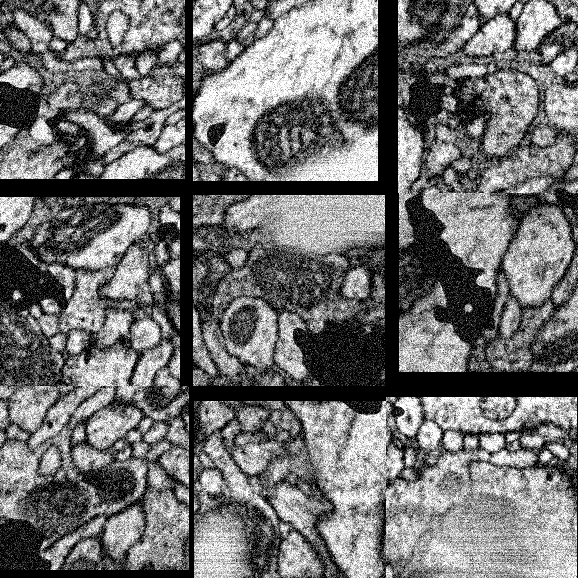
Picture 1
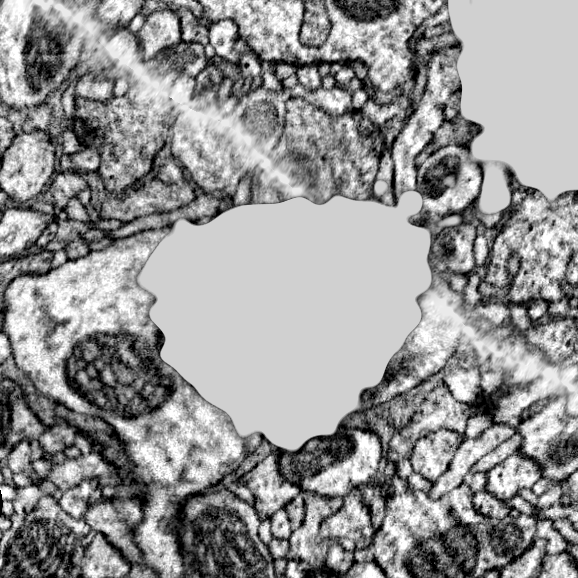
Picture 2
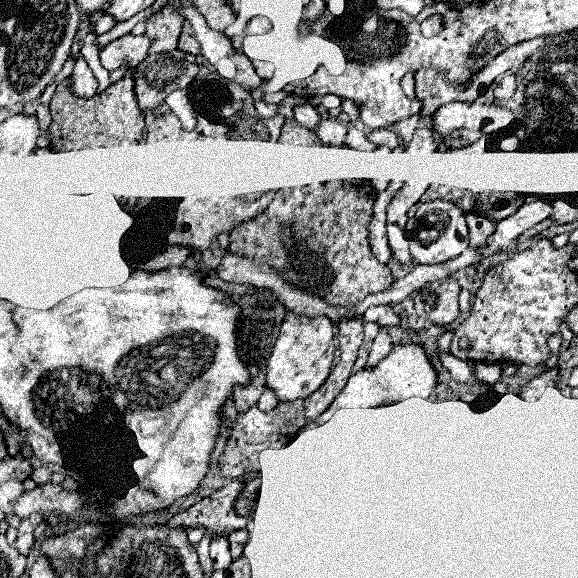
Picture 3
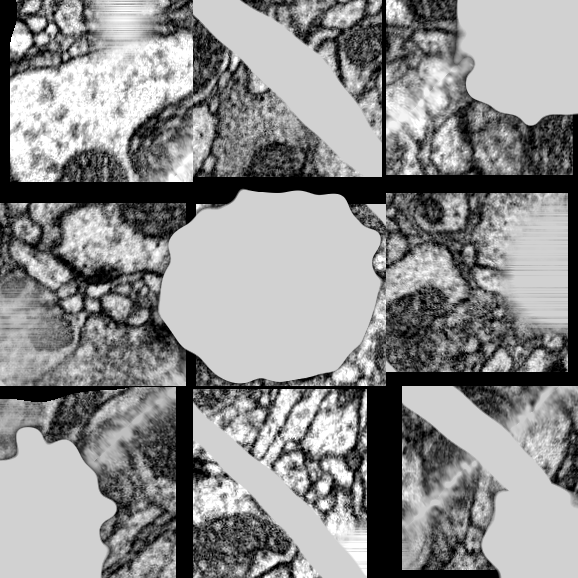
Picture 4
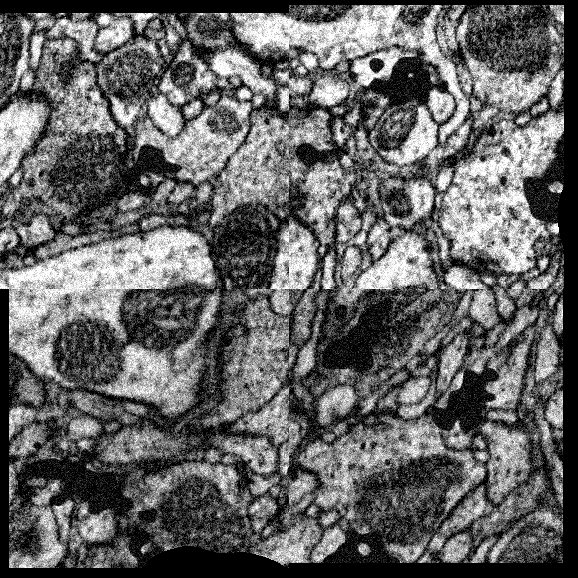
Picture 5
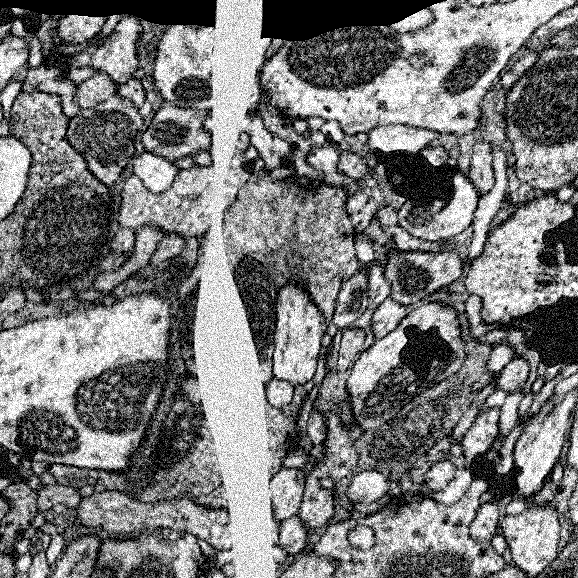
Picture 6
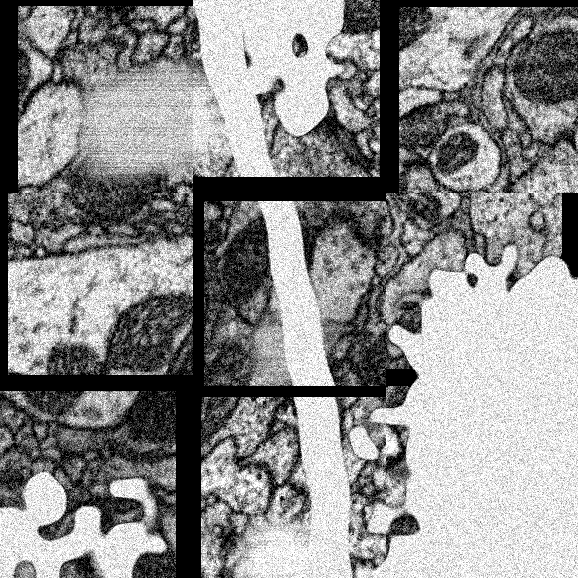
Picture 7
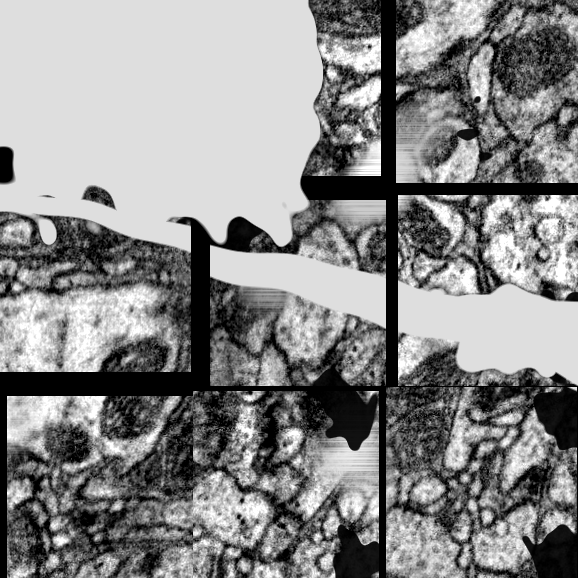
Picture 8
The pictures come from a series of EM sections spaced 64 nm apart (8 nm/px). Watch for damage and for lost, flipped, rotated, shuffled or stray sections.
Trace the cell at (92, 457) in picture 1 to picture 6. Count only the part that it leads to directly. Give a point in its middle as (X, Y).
(485, 526)

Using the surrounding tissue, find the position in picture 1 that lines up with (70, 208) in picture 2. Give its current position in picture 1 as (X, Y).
(453, 184)

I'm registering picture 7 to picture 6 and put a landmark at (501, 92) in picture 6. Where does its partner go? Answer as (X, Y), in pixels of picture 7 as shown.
(502, 60)

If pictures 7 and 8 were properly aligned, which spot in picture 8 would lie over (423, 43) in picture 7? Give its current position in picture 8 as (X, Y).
(416, 35)

